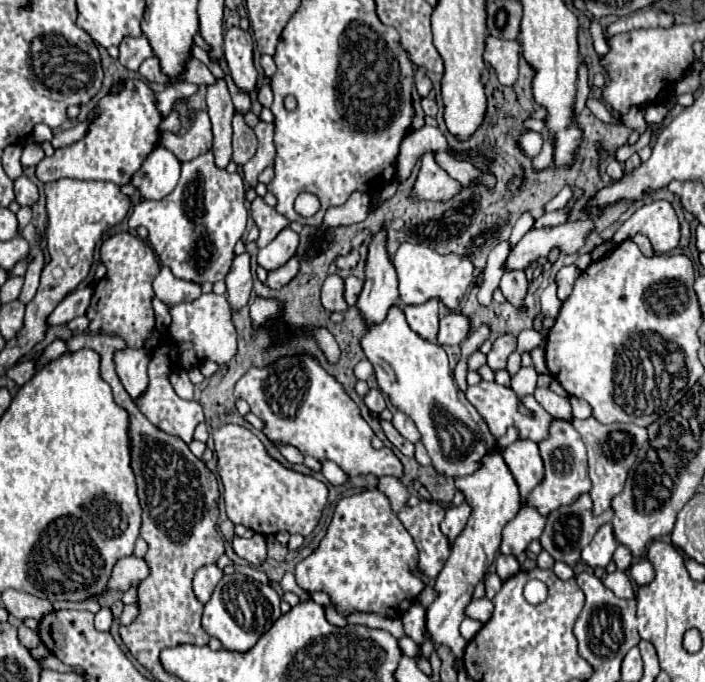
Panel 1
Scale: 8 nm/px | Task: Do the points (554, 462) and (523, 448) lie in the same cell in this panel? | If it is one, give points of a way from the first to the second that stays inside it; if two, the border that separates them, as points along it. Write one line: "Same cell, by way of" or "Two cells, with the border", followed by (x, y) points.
Two cells, with the border (523, 500), (528, 497), (529, 492), (535, 486), (538, 486), (544, 478), (544, 462), (540, 455), (538, 443)

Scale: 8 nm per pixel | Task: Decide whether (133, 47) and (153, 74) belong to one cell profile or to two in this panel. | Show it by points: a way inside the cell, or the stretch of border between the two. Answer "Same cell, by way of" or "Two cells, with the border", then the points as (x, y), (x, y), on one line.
Two cells, with the border (138, 71), (138, 69), (141, 67), (141, 64), (145, 60), (147, 60), (147, 58), (150, 58), (154, 55)

